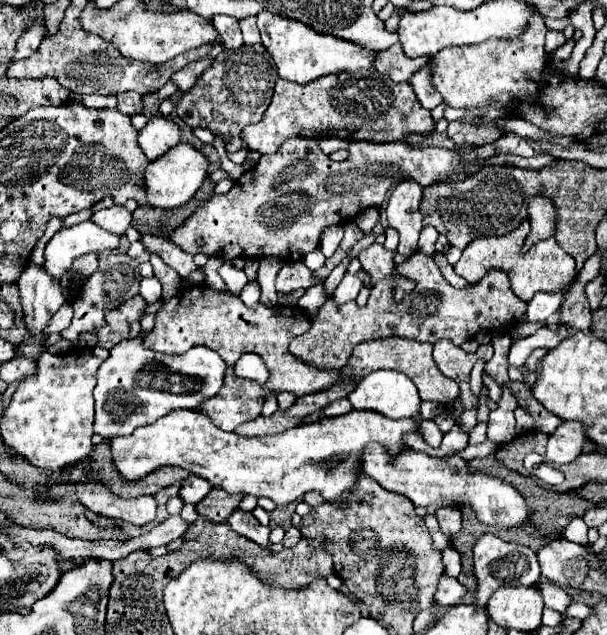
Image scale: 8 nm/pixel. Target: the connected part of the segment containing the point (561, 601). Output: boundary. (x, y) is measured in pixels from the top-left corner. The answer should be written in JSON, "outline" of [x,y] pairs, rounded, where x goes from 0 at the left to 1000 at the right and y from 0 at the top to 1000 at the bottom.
{"outline":[[[890,918],[886,924],[893,928],[893,940],[896,940],[896,953],[900,956],[916,959],[923,965],[929,965],[939,956],[942,940],[932,934],[929,924],[919,924],[913,918]]]}

